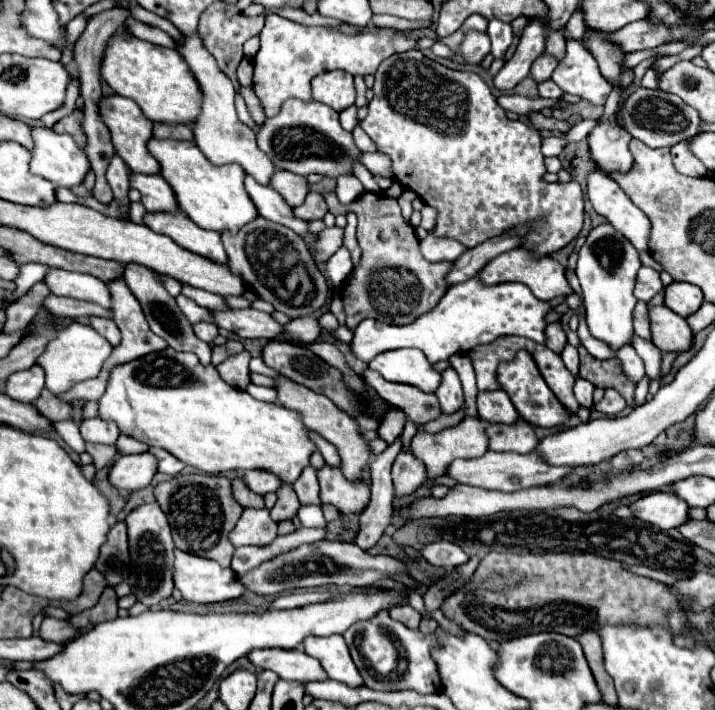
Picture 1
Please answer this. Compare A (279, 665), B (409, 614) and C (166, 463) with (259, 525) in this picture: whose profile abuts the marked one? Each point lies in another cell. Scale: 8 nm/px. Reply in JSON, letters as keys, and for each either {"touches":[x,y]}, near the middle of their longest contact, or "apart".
{"A":"apart","B":"apart","C":"apart"}

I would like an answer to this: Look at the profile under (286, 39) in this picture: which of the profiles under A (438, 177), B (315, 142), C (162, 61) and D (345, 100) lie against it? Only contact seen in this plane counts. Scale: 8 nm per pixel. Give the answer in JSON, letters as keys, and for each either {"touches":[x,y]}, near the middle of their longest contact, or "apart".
{"A":{"touches":[390,56]},"B":{"touches":[287,100]},"C":"apart","D":{"touches":[325,72]}}

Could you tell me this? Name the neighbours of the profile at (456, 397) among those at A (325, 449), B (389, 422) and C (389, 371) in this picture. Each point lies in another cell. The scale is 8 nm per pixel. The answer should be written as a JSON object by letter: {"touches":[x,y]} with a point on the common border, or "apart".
{"A":"apart","B":"apart","C":{"touches":[440,382]}}

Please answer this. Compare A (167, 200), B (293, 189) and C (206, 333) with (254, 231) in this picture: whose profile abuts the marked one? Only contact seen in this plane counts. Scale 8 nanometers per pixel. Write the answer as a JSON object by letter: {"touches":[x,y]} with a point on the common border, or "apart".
{"A":"apart","B":"apart","C":"apart"}

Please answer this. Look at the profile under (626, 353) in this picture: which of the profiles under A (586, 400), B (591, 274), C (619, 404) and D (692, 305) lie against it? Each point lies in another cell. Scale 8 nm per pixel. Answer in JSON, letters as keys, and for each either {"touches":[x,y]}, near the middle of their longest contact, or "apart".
{"A":"apart","B":{"touches":[622,347]},"C":"apart","D":"apart"}

